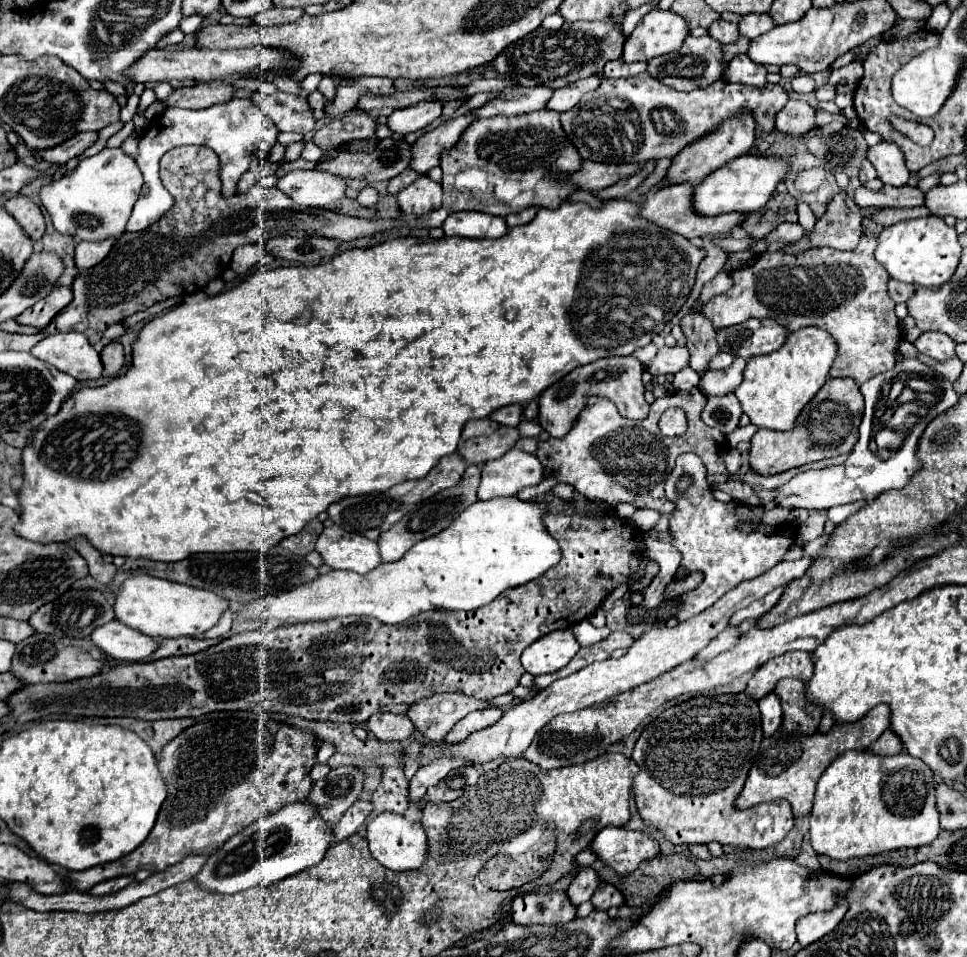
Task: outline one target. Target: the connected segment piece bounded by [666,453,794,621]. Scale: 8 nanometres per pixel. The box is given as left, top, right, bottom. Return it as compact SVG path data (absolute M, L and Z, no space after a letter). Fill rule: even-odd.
M684 453L676 459L676 467L672 469L670 477L666 479L666 497L674 499L676 509L670 519L670 529L674 533L672 545L676 545L682 551L682 567L692 571L702 571L704 581L694 591L688 591L680 595L680 609L676 617L680 621L686 621L688 617L694 617L702 613L704 609L712 607L722 595L738 587L742 581L760 577L768 569L772 569L776 563L782 561L786 549L794 543L794 531L784 529L776 535L764 535L764 533L740 533L736 531L736 519L732 515L734 507L738 503L720 503L712 497L710 487L706 485L706 471L698 455ZM682 477L690 477L692 483L686 491L678 489L678 481Z

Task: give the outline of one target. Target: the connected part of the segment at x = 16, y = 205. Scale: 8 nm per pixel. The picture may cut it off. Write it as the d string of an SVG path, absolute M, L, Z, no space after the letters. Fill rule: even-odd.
M18 193L18 195L10 197L4 207L34 241L38 241L44 235L44 215L42 215L40 207L28 195Z

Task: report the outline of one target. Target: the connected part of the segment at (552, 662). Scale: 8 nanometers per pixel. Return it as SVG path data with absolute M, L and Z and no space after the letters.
M570 629L554 631L546 637L540 637L538 641L534 641L534 645L524 649L522 665L526 673L538 677L562 669L572 661L572 657L578 651L580 651L580 643Z

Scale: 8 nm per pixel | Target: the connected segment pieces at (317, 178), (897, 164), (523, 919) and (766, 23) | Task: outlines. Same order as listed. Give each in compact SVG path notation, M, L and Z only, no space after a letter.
M308 169L308 171L290 171L286 173L284 177L278 179L276 187L280 191L288 191L288 197L302 205L302 207L328 207L336 201L340 201L344 197L344 191L346 191L346 185L344 185L344 179L340 177L334 177L330 173L322 173L322 171L316 171L316 169Z
M882 141L874 147L870 147L868 149L868 161L874 165L878 179L884 185L902 187L908 183L910 171L904 165L904 157L902 157L902 151L898 149L898 145Z
M566 891L526 893L512 901L512 921L518 925L564 925L576 919L576 905L566 897Z
M764 13L764 15L744 15L742 21L740 21L740 35L752 41L754 37L768 33L772 27L774 27L774 21L770 19L768 13Z

